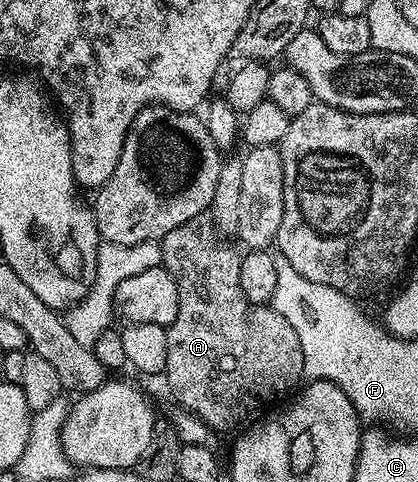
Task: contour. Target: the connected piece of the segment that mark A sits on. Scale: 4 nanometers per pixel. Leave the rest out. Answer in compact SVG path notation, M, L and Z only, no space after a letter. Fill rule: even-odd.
M207 213L199 214L194 220L186 220L186 224L178 224L178 228L166 232L166 236L159 239L162 265L170 272L170 276L174 276L174 284L178 284L178 312L170 325L166 327L168 331L166 336L166 364L162 371L162 378L168 381L168 390L176 397L176 402L180 405L179 409L203 420L208 425L208 429L213 432L236 429L236 431L239 431L245 424L259 419L265 411L275 407L285 397L283 394L287 390L293 389L292 391L295 391L301 385L300 378L305 377L302 343L298 341L298 332L294 332L294 328L290 328L287 320L279 312L272 309L271 305L252 306L250 300L246 300L246 295L242 293L242 280L238 280L241 255L236 254L235 248L228 242L231 241L222 237Z

